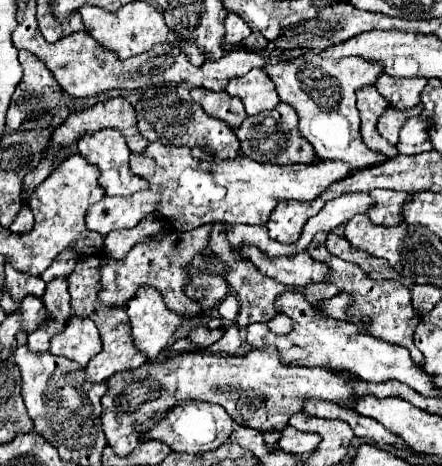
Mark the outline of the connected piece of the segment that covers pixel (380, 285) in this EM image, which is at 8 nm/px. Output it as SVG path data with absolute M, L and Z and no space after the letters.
M315 234L315 238L311 240L311 246L307 248L307 252L311 254L313 260L325 262L329 266L329 270L331 270L329 280L333 284L337 284L341 292L347 292L355 298L355 302L349 310L349 316L355 322L355 326L361 332L367 332L367 334L377 336L385 342L407 348L411 352L413 362L417 366L421 366L423 356L417 350L417 346L413 344L413 330L415 330L419 318L415 314L415 308L411 306L411 290L407 286L403 286L401 282L397 282L397 280L371 280L371 278L367 278L357 264L349 264L349 262L333 256L333 254L329 254L327 248L325 248L325 242L327 242L327 234Z

